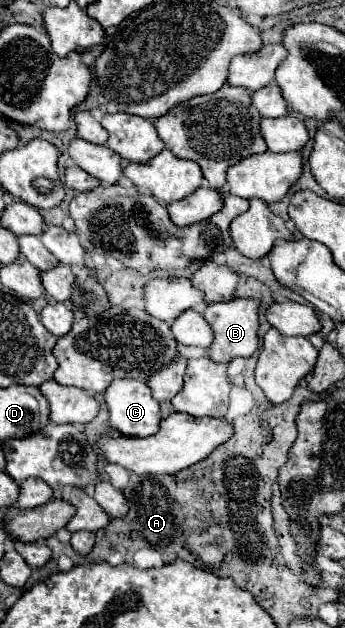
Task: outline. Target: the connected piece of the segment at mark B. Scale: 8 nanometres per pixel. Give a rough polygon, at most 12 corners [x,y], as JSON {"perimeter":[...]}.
{"perimeter":[[258,301],[210,303],[208,357],[228,363],[258,349]]}

